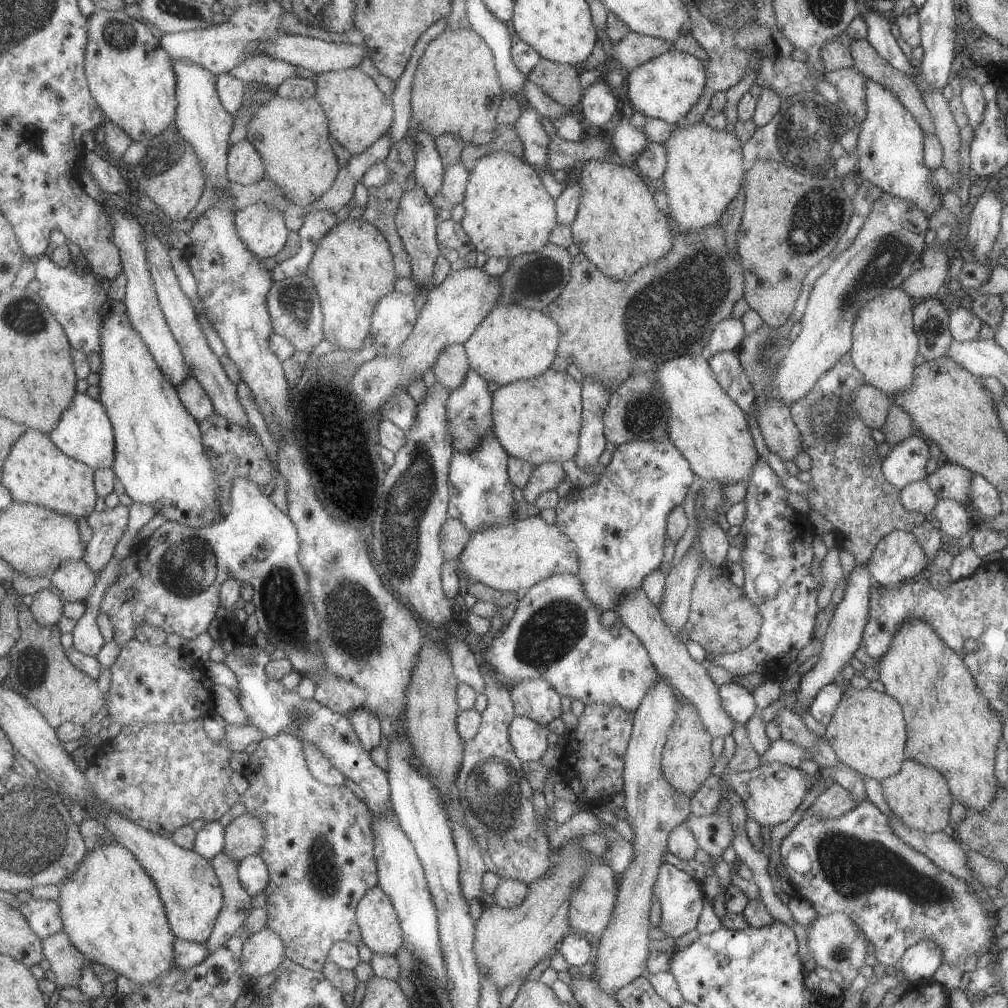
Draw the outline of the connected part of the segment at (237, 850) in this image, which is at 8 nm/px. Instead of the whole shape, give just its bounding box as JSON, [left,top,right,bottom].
[225,813,264,863]

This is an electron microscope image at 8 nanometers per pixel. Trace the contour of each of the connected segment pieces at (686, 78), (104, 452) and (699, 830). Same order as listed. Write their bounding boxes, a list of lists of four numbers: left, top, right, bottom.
[[623,51,705,126],[49,392,117,470],[683,813,732,858]]

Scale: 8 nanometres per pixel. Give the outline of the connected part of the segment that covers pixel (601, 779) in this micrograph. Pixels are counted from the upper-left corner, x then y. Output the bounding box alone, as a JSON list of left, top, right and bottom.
[557,703,634,805]

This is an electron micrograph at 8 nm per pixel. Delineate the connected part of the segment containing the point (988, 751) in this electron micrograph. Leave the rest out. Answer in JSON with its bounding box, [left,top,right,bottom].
[876,617,1002,811]

